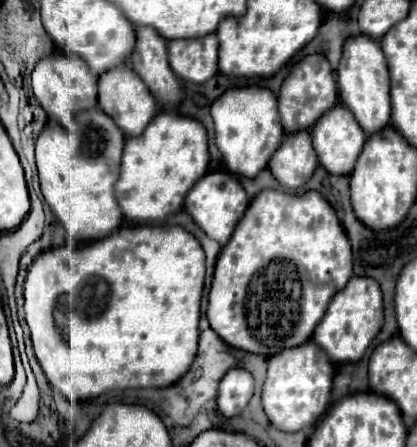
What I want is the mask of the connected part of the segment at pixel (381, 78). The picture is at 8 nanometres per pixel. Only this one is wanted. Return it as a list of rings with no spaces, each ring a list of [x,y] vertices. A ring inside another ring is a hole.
[[[364,34],[350,36],[344,42],[338,66],[338,94],[342,104],[358,118],[366,134],[374,134],[390,124],[390,78],[380,42],[374,42],[374,38]]]

